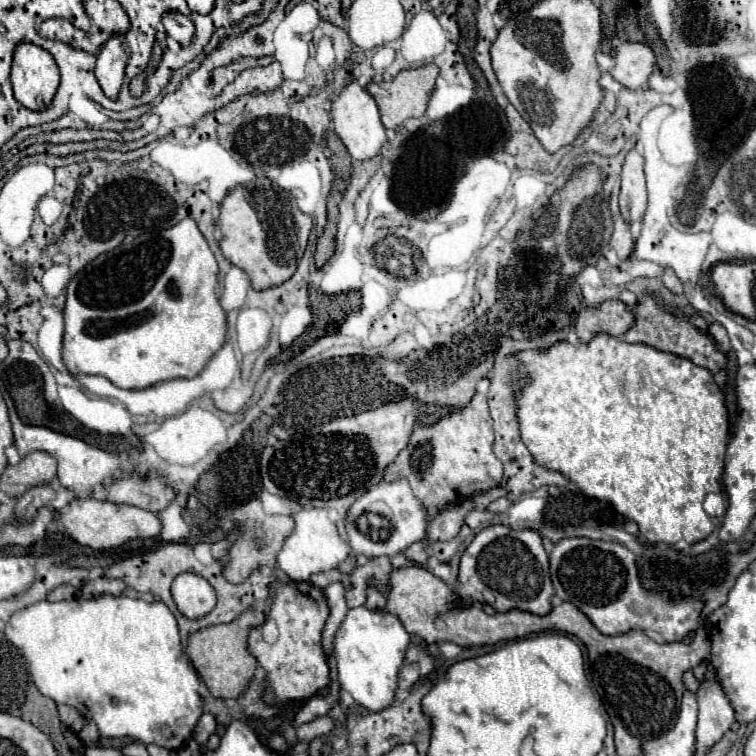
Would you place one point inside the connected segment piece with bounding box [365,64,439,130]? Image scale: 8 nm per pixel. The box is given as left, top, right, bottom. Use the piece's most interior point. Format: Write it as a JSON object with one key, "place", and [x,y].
{"place":[406,95]}

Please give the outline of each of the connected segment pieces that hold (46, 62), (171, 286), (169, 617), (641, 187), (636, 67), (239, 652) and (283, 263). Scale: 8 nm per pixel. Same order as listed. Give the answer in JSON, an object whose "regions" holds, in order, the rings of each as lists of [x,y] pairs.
{"regions":[[[[21,42],[13,54],[11,84],[15,98],[31,110],[45,108],[59,86],[59,68],[53,56],[31,42]]],[[[191,218],[181,220],[179,224],[159,232],[159,234],[147,234],[139,236],[135,240],[127,240],[121,246],[117,246],[111,252],[105,252],[101,256],[97,256],[91,264],[87,264],[67,286],[67,302],[65,302],[65,334],[63,334],[63,360],[65,366],[69,368],[71,374],[99,374],[105,376],[107,380],[111,380],[115,386],[119,388],[145,388],[163,380],[171,380],[171,378],[193,378],[197,376],[205,364],[209,362],[209,358],[225,344],[225,336],[227,336],[227,326],[225,326],[225,312],[219,306],[217,294],[215,294],[215,286],[217,286],[217,260],[213,256],[213,252],[209,250],[205,238],[201,236],[197,224]]],[[[101,594],[101,596],[91,598],[91,600],[83,600],[83,598],[61,600],[61,602],[41,600],[33,606],[27,606],[27,608],[15,612],[11,616],[9,624],[5,626],[5,636],[23,654],[23,658],[29,662],[29,674],[31,674],[35,686],[39,688],[39,692],[43,696],[51,698],[55,704],[73,706],[85,718],[95,720],[103,738],[131,738],[131,740],[139,740],[143,744],[157,744],[157,746],[165,746],[165,748],[171,748],[171,750],[179,750],[179,746],[185,746],[185,742],[191,738],[199,716],[203,714],[203,702],[197,694],[199,678],[197,678],[197,674],[191,672],[189,664],[183,662],[183,648],[181,648],[177,620],[175,620],[173,612],[163,602],[145,602],[145,600],[139,600],[139,598],[113,596],[113,594]]],[[[633,148],[625,156],[623,174],[621,174],[621,194],[619,206],[621,214],[629,222],[639,222],[647,208],[647,190],[645,190],[645,172],[643,156]]],[[[623,42],[613,52],[615,66],[609,74],[625,88],[643,88],[655,66],[655,54],[649,46],[637,42]]],[[[253,608],[253,610],[243,612],[241,616],[237,616],[235,620],[227,624],[209,626],[189,636],[187,656],[215,698],[221,698],[221,700],[239,698],[249,688],[255,668],[257,668],[257,660],[247,648],[247,638],[249,638],[249,632],[253,628],[259,628],[263,622],[265,622],[263,612]]],[[[251,180],[247,184],[235,186],[223,198],[219,206],[217,228],[223,236],[219,240],[223,256],[249,274],[255,290],[265,290],[293,276],[305,252],[313,220],[297,208],[293,196],[287,194],[285,200],[283,190],[273,186],[269,190],[263,180]]]]}

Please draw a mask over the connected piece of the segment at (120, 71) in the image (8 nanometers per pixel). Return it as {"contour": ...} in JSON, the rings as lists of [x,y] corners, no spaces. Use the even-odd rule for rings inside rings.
{"contour":[[[111,34],[109,40],[101,46],[97,54],[95,76],[109,98],[115,98],[121,90],[121,82],[125,76],[125,64],[129,60],[129,44],[125,34]]]}

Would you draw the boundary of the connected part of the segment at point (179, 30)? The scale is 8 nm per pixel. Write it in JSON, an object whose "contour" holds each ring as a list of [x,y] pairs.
{"contour":[[[169,10],[163,14],[163,26],[171,38],[175,38],[179,44],[189,44],[193,38],[193,22],[175,10]]]}

